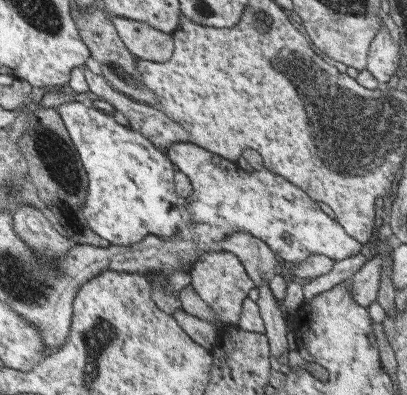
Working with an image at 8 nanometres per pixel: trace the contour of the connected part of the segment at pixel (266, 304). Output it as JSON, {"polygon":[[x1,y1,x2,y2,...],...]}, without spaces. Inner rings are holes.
{"polygon":[[261,280,260,284,256,284,256,288,259,293,255,303,263,320,265,328,263,334,269,338,273,357,278,358,282,354,287,354,288,350,286,343,288,328,284,325,284,312,279,309,278,302,273,297,266,280]]}

